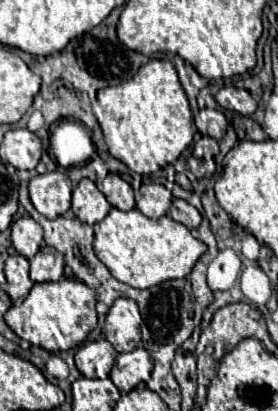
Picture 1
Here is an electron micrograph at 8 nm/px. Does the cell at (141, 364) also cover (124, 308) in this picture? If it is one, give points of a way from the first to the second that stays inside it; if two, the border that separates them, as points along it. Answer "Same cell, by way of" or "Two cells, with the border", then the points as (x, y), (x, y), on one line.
Two cells, with the border (118, 353), (134, 351), (136, 348), (141, 347)

